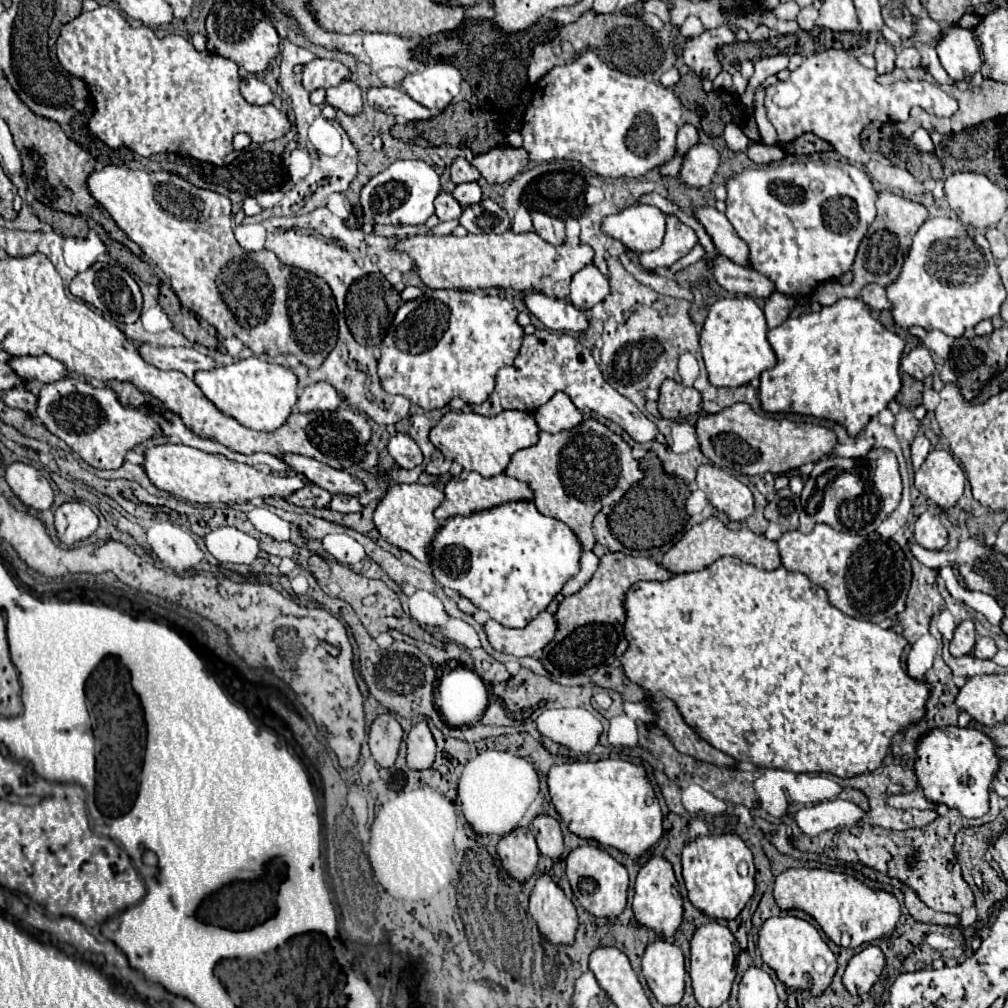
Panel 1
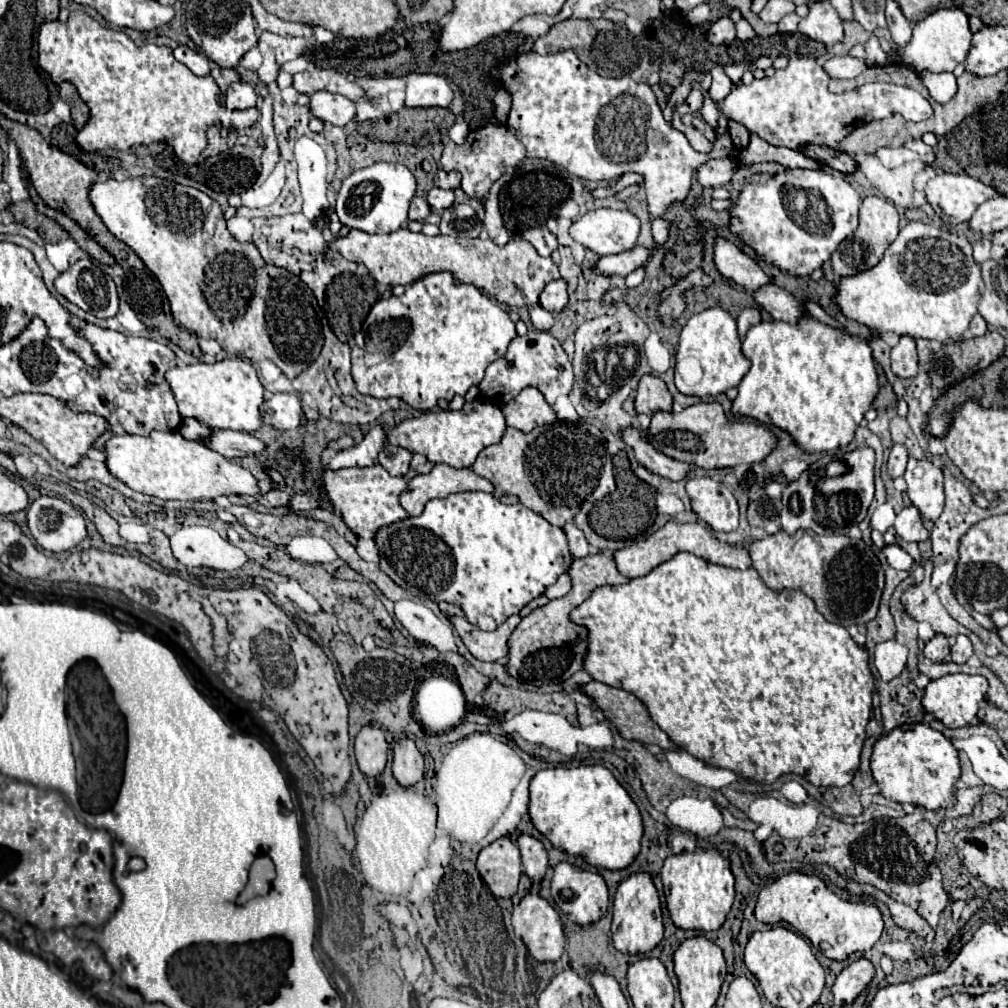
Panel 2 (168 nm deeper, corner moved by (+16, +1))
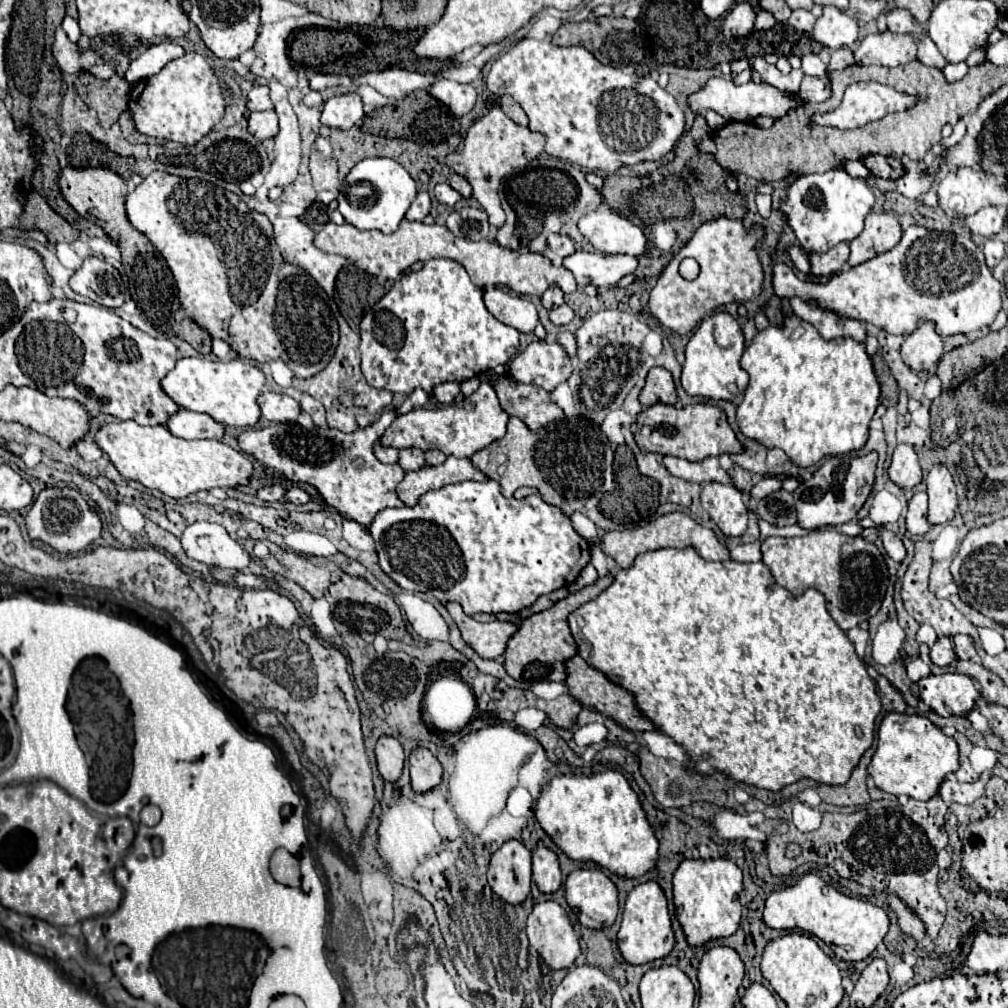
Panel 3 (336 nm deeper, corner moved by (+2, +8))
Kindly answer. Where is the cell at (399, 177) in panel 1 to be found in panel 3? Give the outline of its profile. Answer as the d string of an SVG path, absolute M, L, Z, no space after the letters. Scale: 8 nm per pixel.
M368 158L358 162L346 176L338 194L338 210L348 224L360 230L380 230L384 234L392 234L416 194L416 180L402 164L390 158Z

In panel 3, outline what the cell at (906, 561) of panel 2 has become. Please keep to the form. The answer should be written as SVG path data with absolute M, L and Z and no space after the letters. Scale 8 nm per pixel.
M876 530L876 538L882 540L884 550L886 550L886 554L888 554L892 560L902 562L902 560L906 558L906 548L904 548L902 540L900 540L894 532L890 532L890 530Z

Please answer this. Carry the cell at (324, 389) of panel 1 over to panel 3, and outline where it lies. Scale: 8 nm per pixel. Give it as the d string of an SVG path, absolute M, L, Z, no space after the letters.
M264 390L260 394L258 406L262 416L272 422L296 422L300 416L300 404L294 398L272 390Z

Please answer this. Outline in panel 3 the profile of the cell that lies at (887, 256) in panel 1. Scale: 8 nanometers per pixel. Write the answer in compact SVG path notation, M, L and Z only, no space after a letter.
M878 210L866 216L866 226L858 238L850 242L850 266L872 260L878 254L892 250L902 238L902 228L894 212Z

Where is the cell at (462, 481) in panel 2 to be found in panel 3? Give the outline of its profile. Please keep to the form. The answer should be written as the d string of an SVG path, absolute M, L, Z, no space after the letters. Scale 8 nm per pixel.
M448 456L444 464L438 466L424 466L416 472L406 472L404 480L398 484L396 492L398 498L406 506L416 506L418 498L430 490L438 490L448 484L464 482L464 480L476 480L476 482L486 482L488 476L482 474L470 458L456 458Z

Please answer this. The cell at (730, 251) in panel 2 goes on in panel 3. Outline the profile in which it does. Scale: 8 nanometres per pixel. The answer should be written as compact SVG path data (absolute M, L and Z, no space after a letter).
M910 226L902 240L888 252L878 254L876 258L862 262L854 268L844 268L840 274L830 278L826 284L814 284L798 278L798 274L784 262L772 266L772 288L780 298L800 296L804 300L816 300L822 308L836 310L842 316L870 322L890 334L910 334L922 322L934 322L940 336L950 334L972 334L984 326L990 326L1000 310L1000 290L1002 284L992 276L992 270L986 266L982 250L968 238L968 246L958 240L952 232L928 230L924 226Z

